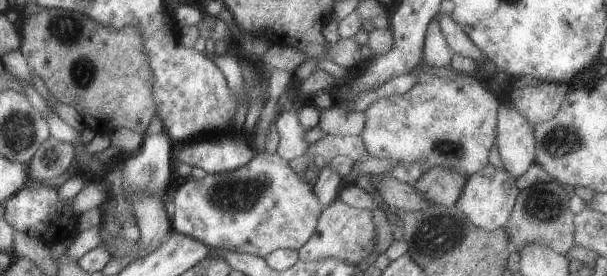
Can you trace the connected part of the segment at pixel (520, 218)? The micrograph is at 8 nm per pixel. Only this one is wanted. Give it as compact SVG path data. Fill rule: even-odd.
M555 182L535 183L520 190L503 226L511 248L519 254L526 244L537 243L565 255L575 245L574 214L567 207L568 199L565 189Z

